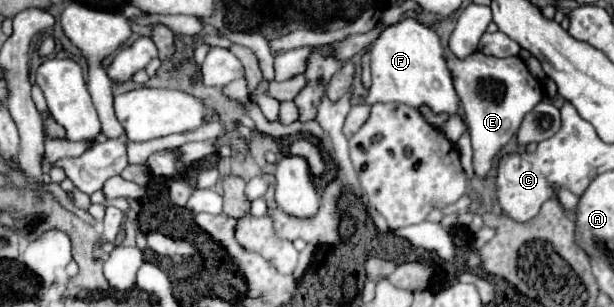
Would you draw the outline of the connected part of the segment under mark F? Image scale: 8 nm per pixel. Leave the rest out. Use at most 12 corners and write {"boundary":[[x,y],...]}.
{"boundary":[[405,17],[371,49],[367,104],[429,105],[467,125],[439,35]]}

